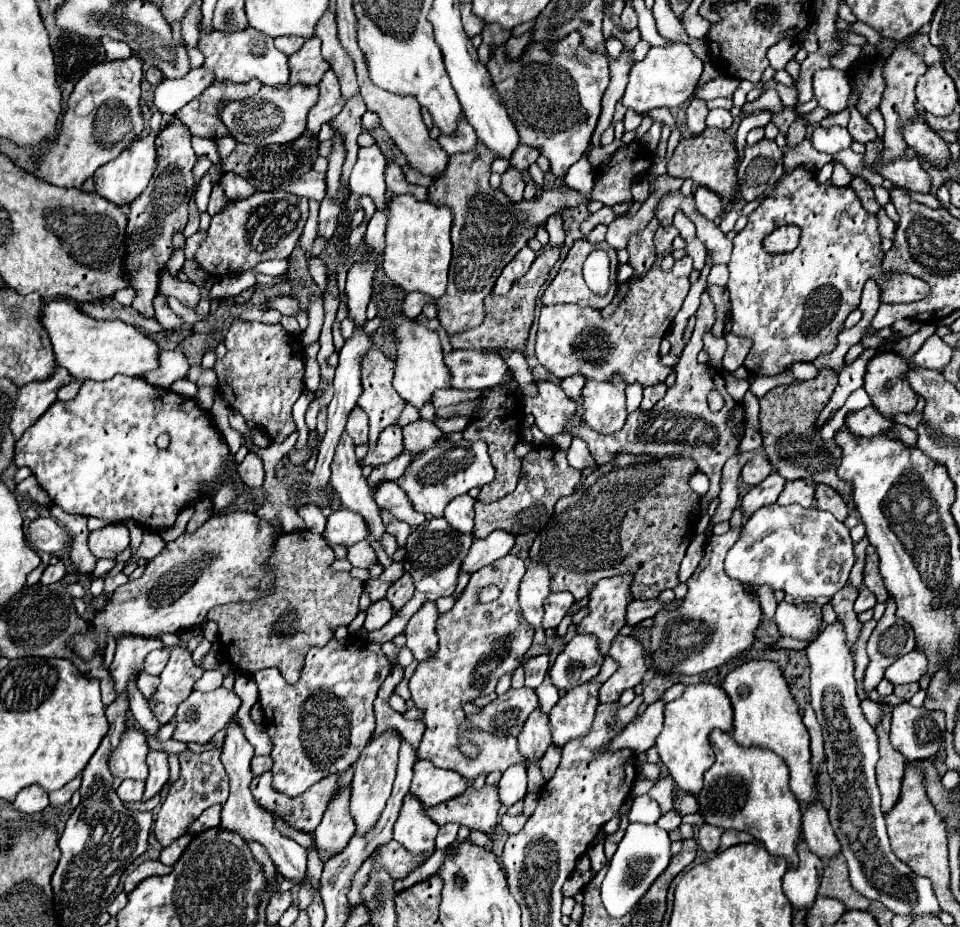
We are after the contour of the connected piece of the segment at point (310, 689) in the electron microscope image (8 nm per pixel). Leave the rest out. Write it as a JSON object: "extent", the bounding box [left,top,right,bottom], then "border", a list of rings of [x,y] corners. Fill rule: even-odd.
{"extent":[254,634,392,798],"border":[[[348,634],[344,640],[330,638],[330,642],[322,648],[314,646],[306,654],[306,662],[302,668],[302,676],[296,684],[288,684],[276,668],[260,670],[254,674],[254,680],[260,690],[260,706],[264,712],[264,728],[274,744],[272,748],[272,786],[294,798],[306,792],[314,782],[322,780],[326,774],[336,774],[348,770],[360,756],[362,748],[372,740],[376,718],[374,718],[374,700],[380,684],[392,670],[390,660],[382,652],[370,652],[366,648],[362,636]]]}

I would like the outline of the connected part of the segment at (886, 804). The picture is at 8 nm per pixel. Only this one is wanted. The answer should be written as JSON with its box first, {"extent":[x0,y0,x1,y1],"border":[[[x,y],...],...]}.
{"extent":[876,702,906,812],"border":[[[880,702],[880,704],[884,706],[884,716],[876,726],[876,734],[880,740],[880,760],[876,764],[876,778],[878,778],[878,788],[882,794],[882,810],[888,812],[900,796],[906,758],[898,750],[894,750],[890,744],[890,712],[892,712],[892,708],[886,702]]]}

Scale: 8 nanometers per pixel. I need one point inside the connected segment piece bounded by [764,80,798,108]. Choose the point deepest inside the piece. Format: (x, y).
(788, 95)

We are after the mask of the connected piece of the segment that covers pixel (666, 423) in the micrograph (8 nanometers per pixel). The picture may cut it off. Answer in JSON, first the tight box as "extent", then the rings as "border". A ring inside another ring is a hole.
{"extent":[570,292,742,510],"border":[[[704,292],[702,298],[700,298],[700,308],[696,312],[696,328],[694,328],[692,340],[684,348],[684,352],[680,356],[680,362],[676,366],[676,378],[678,380],[652,410],[648,410],[646,414],[642,410],[636,410],[636,412],[628,414],[624,428],[618,430],[616,434],[610,434],[610,436],[604,436],[604,434],[598,434],[598,432],[590,430],[590,426],[584,420],[576,428],[572,428],[572,432],[570,432],[572,436],[582,438],[588,444],[594,460],[600,466],[614,460],[622,452],[652,454],[652,456],[658,456],[658,458],[660,456],[682,454],[682,456],[692,458],[694,462],[698,462],[698,468],[710,478],[710,490],[702,498],[702,510],[706,510],[708,504],[720,494],[722,468],[724,468],[724,464],[730,456],[740,454],[738,446],[740,446],[740,440],[742,440],[742,430],[732,430],[728,426],[730,412],[736,408],[738,402],[726,392],[722,374],[712,366],[708,368],[706,364],[698,364],[698,360],[696,360],[698,352],[702,350],[702,336],[712,328],[714,320],[716,320],[714,302],[712,302],[710,294]],[[710,390],[718,390],[726,398],[724,410],[710,412],[708,402],[706,402],[706,396],[708,396]],[[648,446],[652,446],[652,448],[648,448]]]}

